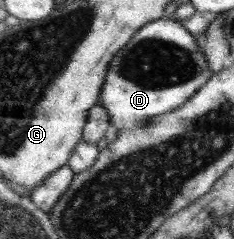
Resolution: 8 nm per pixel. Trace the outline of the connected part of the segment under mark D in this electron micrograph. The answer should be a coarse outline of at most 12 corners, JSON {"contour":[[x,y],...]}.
{"contour":[[163,17],[115,53],[98,103],[119,130],[177,109],[213,74]]}

